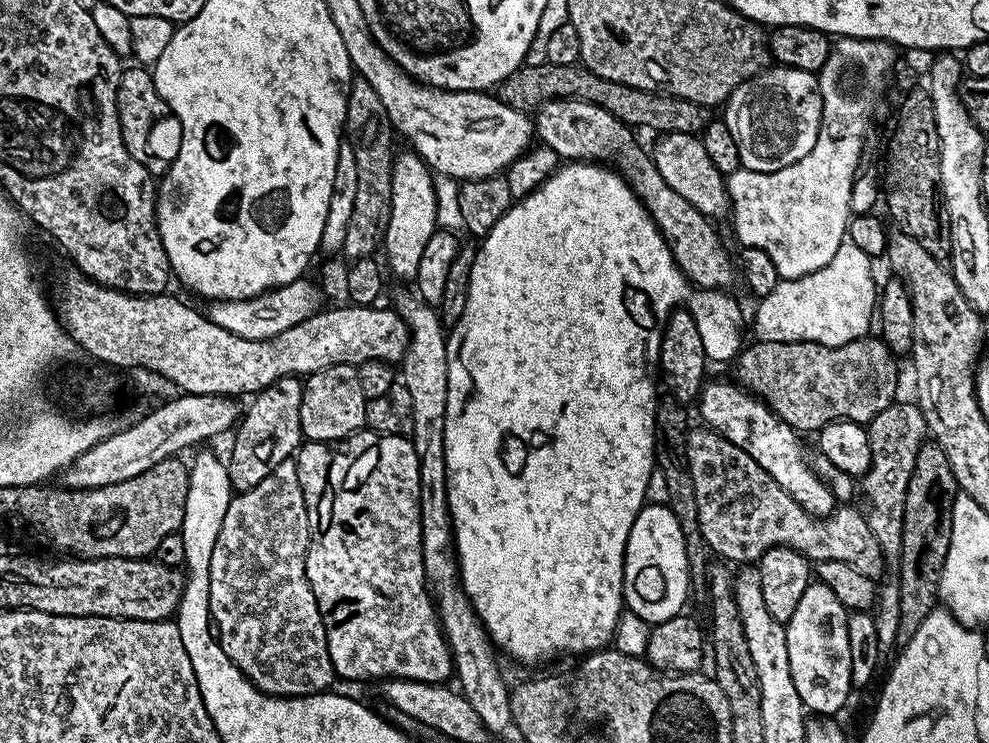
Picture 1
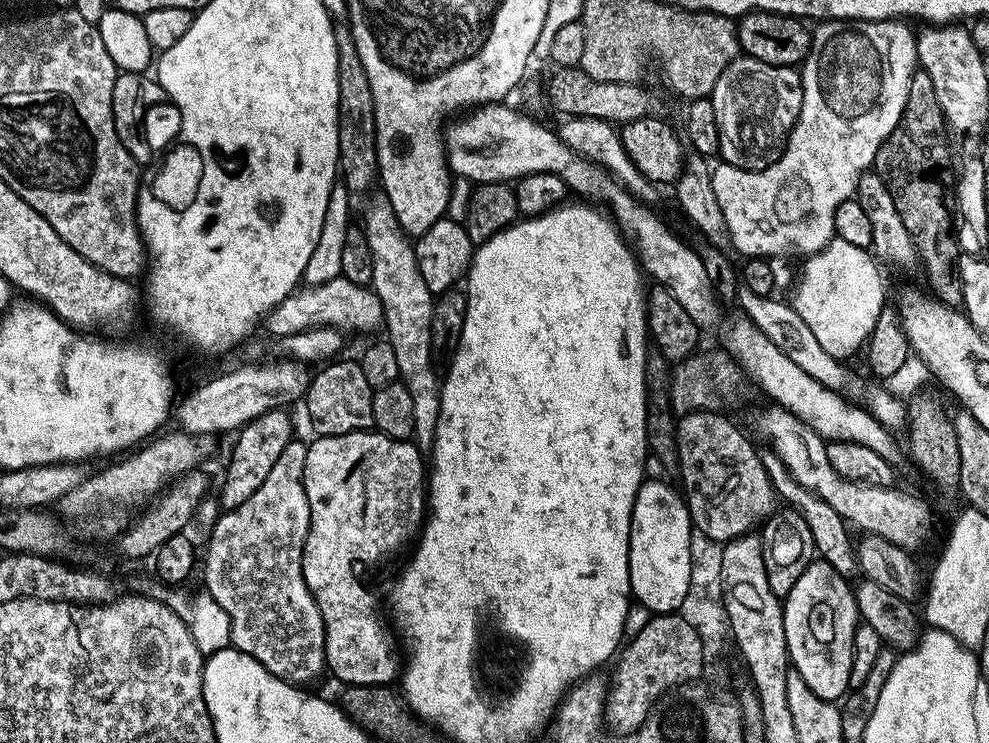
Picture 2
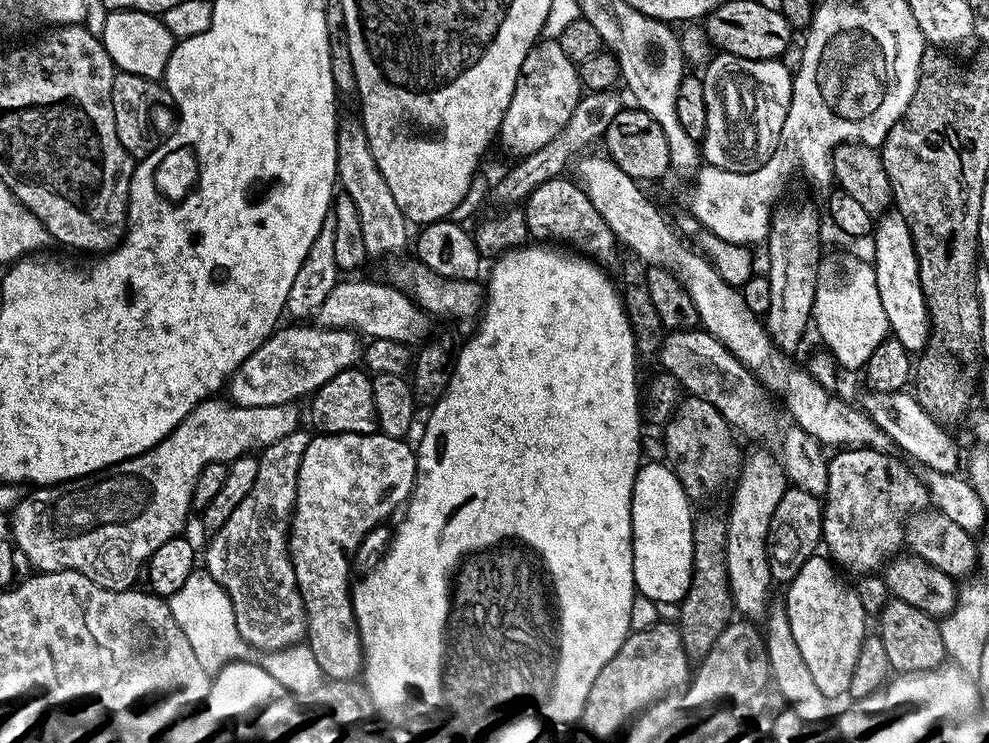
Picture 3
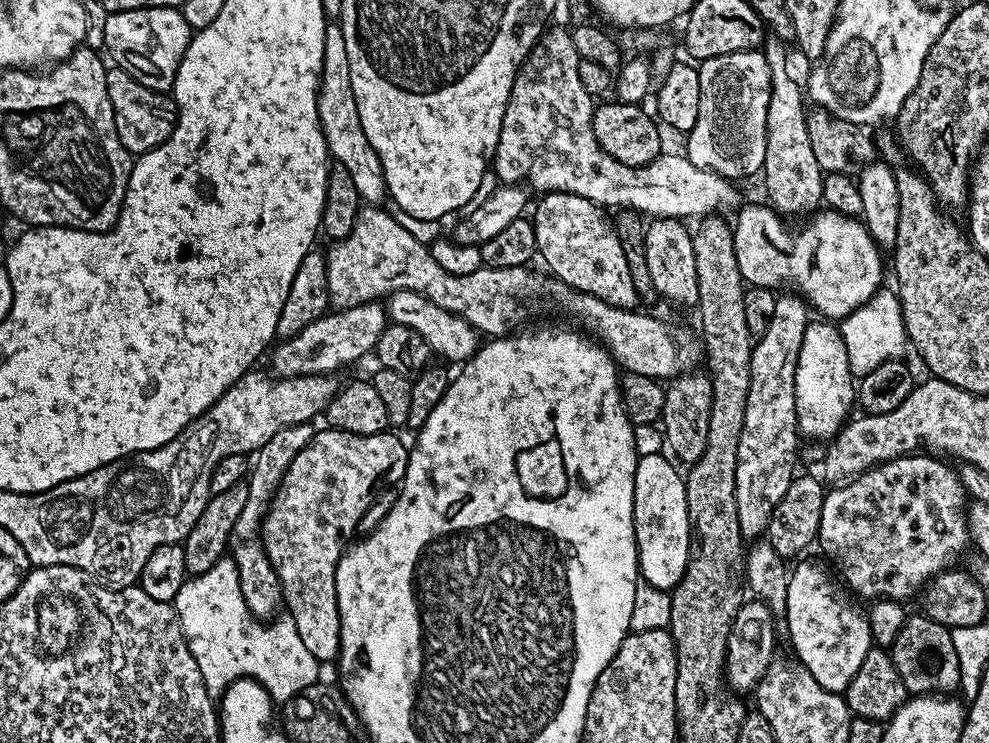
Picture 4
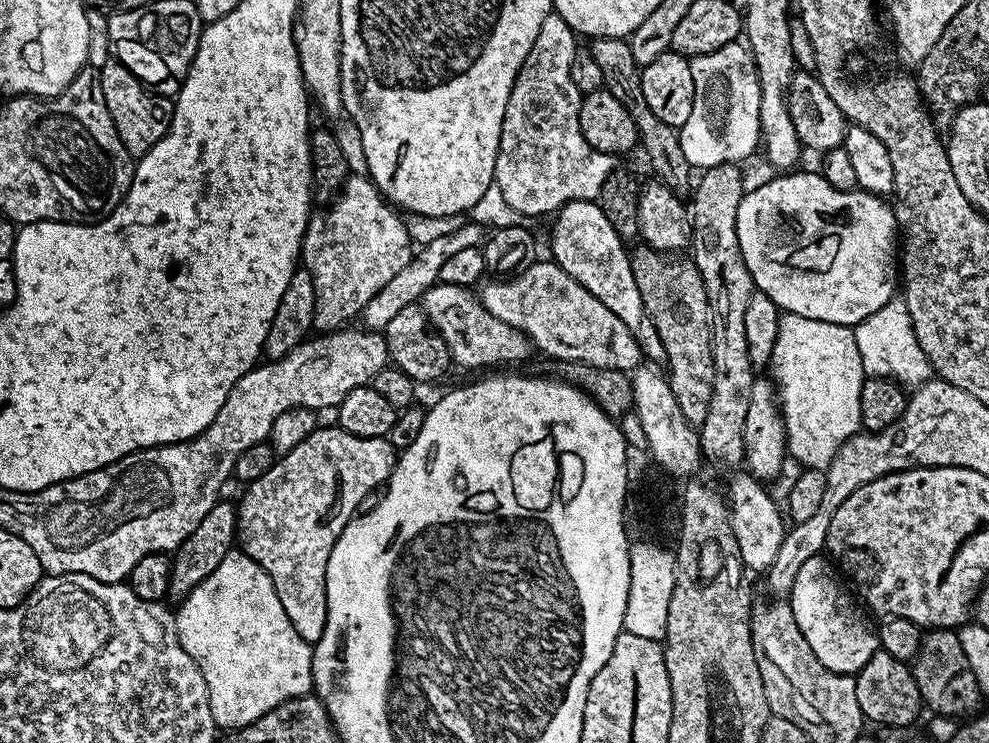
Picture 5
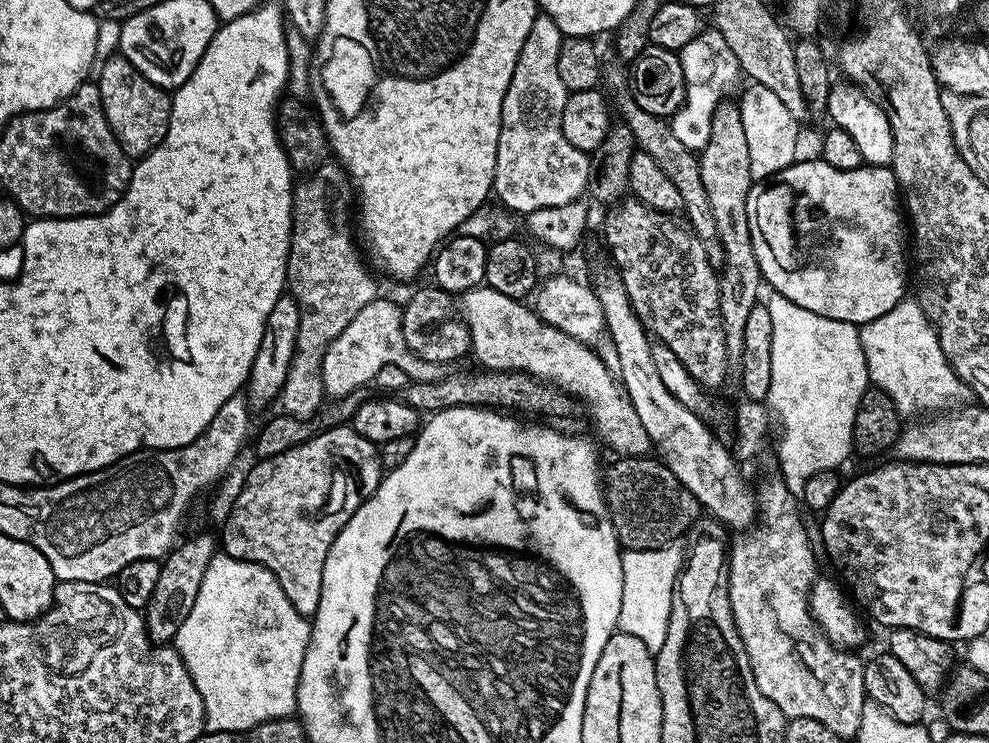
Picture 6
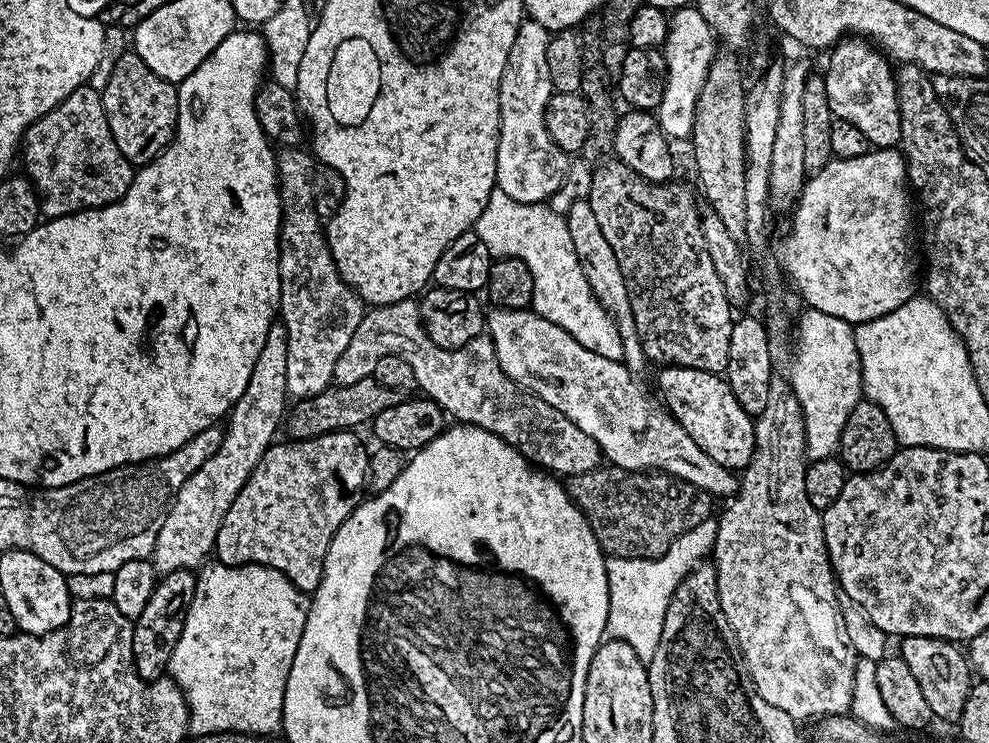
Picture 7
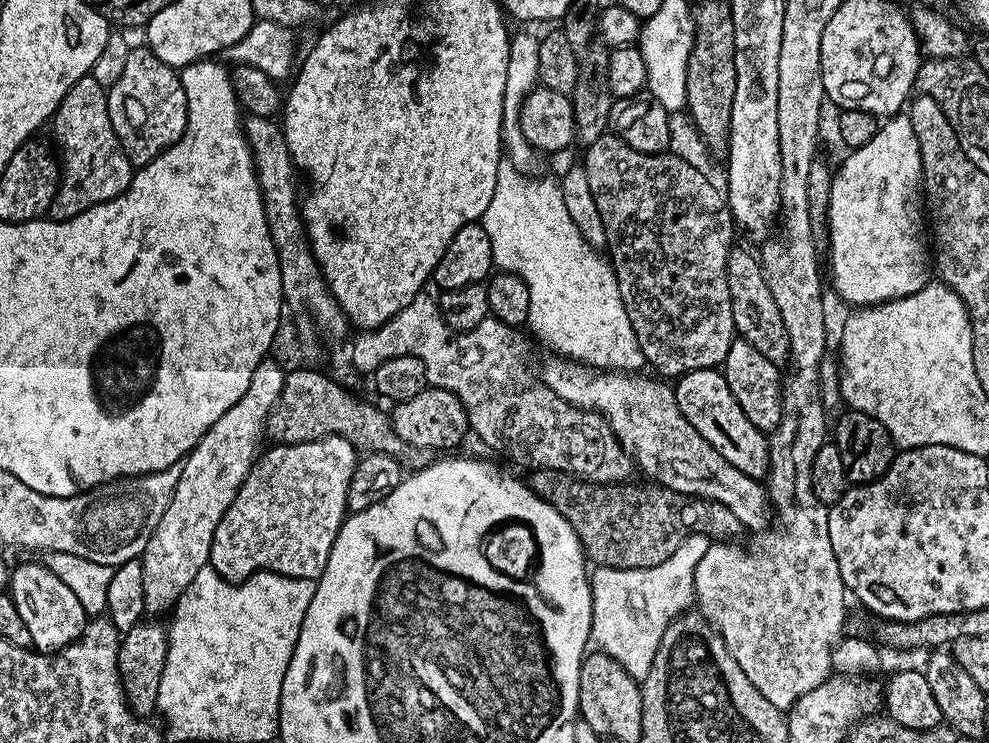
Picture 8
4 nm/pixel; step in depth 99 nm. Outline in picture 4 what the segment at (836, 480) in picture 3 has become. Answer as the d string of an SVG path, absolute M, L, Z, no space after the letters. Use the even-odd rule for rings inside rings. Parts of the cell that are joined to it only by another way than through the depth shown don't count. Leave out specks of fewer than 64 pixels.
M920 455L899 456L885 464L868 468L862 475L833 487L824 497L818 533L820 548L836 563L837 570L844 575L843 583L857 597L872 596L908 602L932 577L951 569L955 565L952 563L963 554L964 547L969 547L966 509L970 500L960 481L959 471L943 464L948 462L935 455Z

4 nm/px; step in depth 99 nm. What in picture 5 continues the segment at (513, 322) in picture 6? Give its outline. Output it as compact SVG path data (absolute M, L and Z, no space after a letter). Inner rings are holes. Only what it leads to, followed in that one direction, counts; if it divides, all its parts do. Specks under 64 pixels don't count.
M437 282L426 290L422 299L428 321L448 346L452 364L461 364L464 368L488 368L491 364L512 364L533 355L534 349L528 343L528 337L502 322L502 318L494 318L494 314L482 306L479 295L472 291L471 287Z

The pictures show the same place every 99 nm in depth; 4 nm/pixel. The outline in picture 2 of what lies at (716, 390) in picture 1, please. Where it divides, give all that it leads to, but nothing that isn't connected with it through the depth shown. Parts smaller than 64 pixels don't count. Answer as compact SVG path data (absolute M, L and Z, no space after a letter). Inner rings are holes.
M771 450L761 451L760 457L777 497L787 507L800 512L802 518L806 518L806 524L810 526L810 534L814 538L814 546L819 559L825 560L830 566L834 566L834 570L838 570L838 574L842 574L845 578L852 578L852 575L857 575L856 550L854 540L848 537L848 532L850 533L849 525L827 502L822 502L822 498L818 498L818 494L806 490L806 486L799 484L790 474L790 470L786 470L782 458L778 458L775 452Z

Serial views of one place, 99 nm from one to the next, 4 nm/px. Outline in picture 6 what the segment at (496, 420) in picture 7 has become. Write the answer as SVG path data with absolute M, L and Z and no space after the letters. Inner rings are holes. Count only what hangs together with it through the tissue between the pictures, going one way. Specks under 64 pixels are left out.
M377 298L371 300L362 310L358 310L358 318L330 342L326 354L322 358L322 378L324 390L329 397L345 396L351 392L361 391L372 384L374 374L382 370L382 366L398 366L406 370L409 381L434 382L446 375L445 365L426 362L406 346L406 338L402 334L402 308L392 300Z

